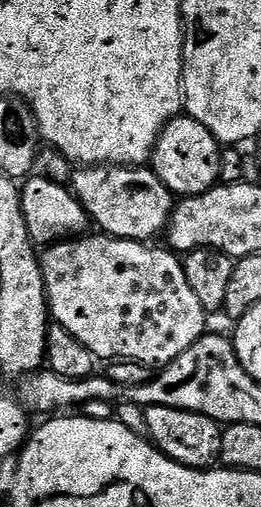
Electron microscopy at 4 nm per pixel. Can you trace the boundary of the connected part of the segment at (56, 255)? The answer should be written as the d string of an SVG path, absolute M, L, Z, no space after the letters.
M91 234L56 242L40 252L52 322L67 329L79 345L87 345L98 361L142 363L160 369L179 353L187 353L206 334L207 313L191 290L184 262L164 246Z

